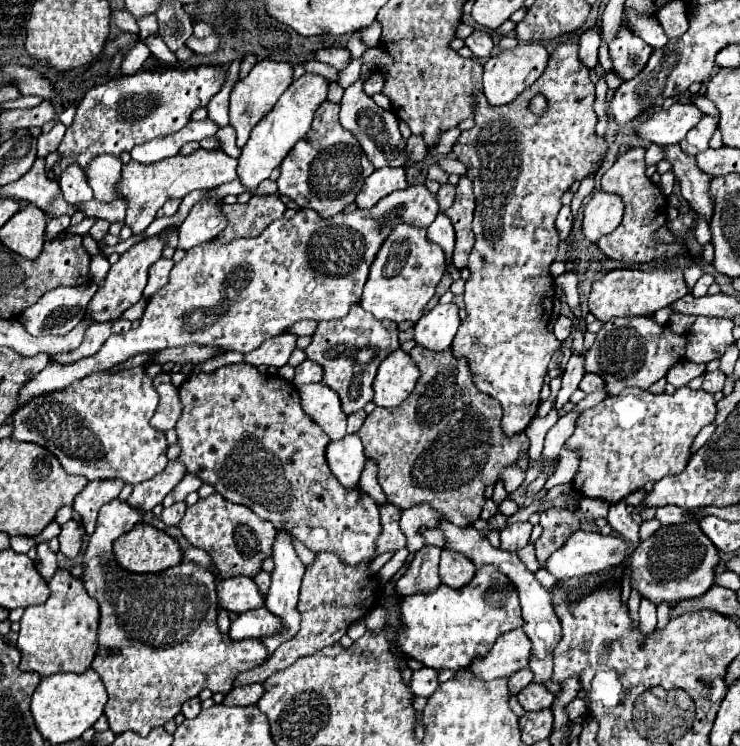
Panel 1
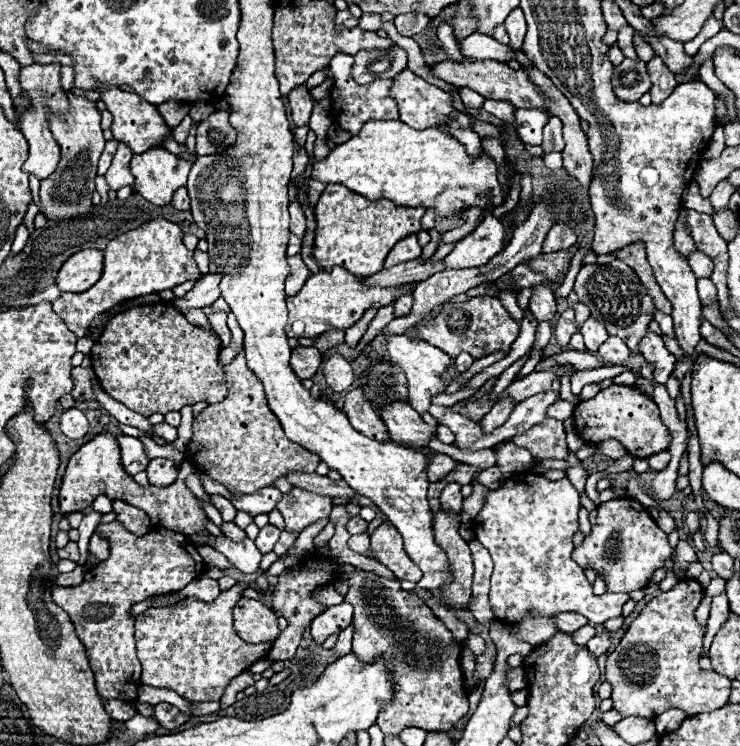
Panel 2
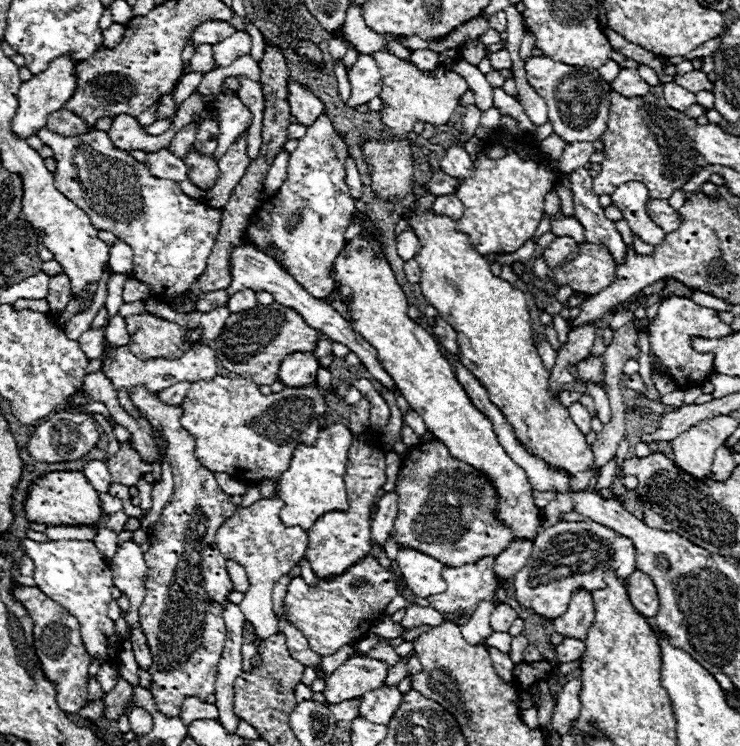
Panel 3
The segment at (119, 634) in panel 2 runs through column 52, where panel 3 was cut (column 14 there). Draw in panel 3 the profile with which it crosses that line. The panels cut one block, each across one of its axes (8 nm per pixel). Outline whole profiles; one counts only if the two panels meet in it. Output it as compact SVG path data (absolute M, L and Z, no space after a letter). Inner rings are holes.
M16 586L12 590L12 596L28 610L28 616L34 622L36 654L42 662L44 676L56 686L58 706L70 714L78 712L88 704L86 686L88 686L88 666L90 666L90 654L84 650L78 620L36 586Z

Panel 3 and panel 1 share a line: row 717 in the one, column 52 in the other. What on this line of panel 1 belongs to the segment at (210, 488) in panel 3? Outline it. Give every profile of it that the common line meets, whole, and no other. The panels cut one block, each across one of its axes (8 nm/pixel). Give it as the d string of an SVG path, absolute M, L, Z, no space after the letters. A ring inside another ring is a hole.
M198 66L196 72L192 68L168 68L164 72L136 72L132 76L112 78L110 82L88 90L78 104L74 122L68 126L66 136L58 146L60 160L52 166L54 178L60 178L70 164L78 164L86 170L100 154L120 156L122 152L130 152L136 144L182 130L190 122L190 114L196 108L206 106L222 88L224 80L226 74L214 66Z

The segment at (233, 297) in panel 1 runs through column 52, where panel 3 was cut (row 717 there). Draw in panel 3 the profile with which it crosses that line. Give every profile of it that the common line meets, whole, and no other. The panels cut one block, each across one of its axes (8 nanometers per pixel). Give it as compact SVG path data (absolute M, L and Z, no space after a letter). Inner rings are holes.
M382 686L382 690L370 690L360 698L360 716L374 722L386 724L402 702L398 686Z

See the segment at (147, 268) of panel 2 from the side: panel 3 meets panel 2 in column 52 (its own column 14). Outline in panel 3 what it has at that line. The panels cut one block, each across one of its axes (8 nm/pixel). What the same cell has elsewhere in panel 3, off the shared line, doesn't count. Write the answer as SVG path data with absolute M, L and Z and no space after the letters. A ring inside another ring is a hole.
M42 298L42 300L16 300L12 306L14 306L14 310L38 310L38 312L50 310L46 298Z

